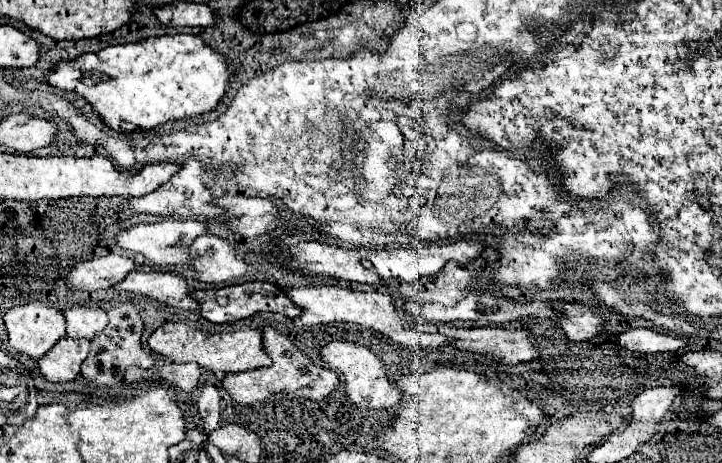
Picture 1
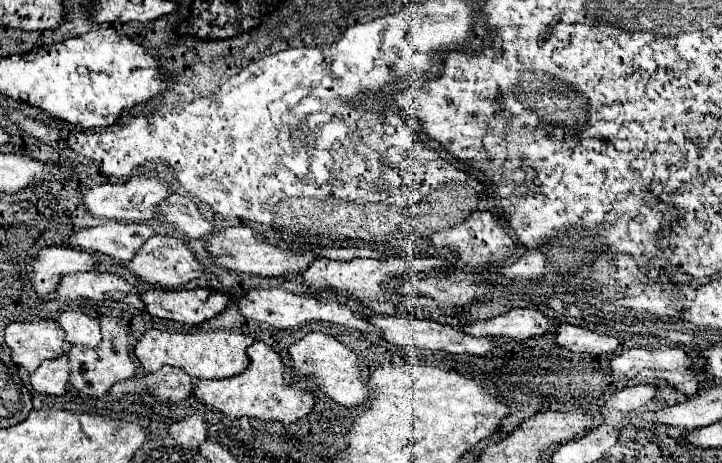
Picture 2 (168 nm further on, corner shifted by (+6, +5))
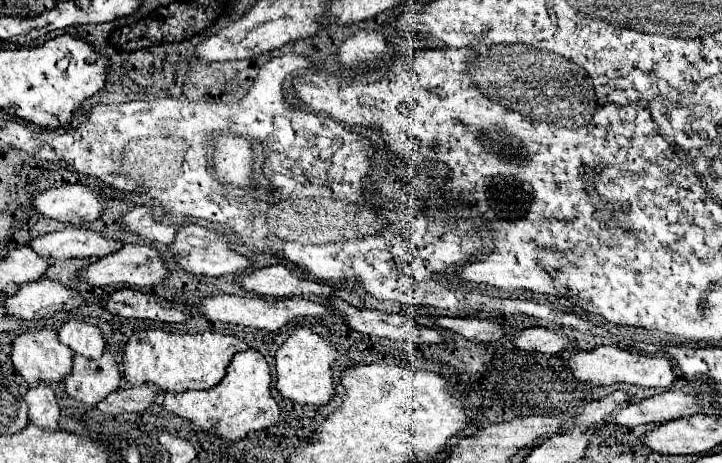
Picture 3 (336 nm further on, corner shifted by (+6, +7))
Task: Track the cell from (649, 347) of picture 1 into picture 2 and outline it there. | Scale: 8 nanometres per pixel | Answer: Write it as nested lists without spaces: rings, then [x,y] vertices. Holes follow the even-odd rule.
[[[573,324],[559,326],[559,330],[555,334],[555,342],[563,348],[569,348],[575,352],[589,352],[589,354],[614,352],[619,346],[623,346],[621,336],[593,332],[593,330],[581,328],[581,326],[573,326]]]

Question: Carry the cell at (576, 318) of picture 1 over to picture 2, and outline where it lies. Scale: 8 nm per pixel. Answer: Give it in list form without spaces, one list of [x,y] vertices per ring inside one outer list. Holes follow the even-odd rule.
[[[537,306],[529,308],[513,308],[503,316],[467,324],[463,330],[473,336],[507,336],[507,338],[533,338],[547,332],[555,332],[559,324],[551,320],[547,314],[543,314]]]

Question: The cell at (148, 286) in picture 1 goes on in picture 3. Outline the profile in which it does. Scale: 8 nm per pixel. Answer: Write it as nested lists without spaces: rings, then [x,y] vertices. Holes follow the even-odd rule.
[[[43,278],[23,284],[23,288],[19,288],[13,296],[7,296],[5,314],[17,320],[41,320],[51,318],[57,312],[69,312],[77,306],[83,306],[79,294],[55,280]]]

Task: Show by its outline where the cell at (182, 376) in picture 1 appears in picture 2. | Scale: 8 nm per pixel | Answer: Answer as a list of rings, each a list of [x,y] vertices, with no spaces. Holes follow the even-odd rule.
[[[163,366],[161,370],[143,376],[143,388],[161,400],[181,402],[191,394],[193,380],[177,366]]]

